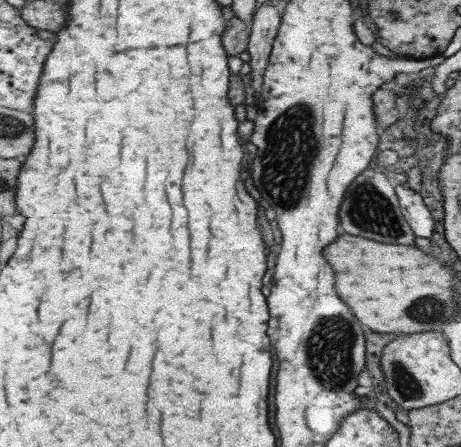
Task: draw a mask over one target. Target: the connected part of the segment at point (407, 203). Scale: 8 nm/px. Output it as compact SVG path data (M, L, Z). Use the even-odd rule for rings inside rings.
M394 183L402 214L408 221L408 226L414 231L414 236L430 239L434 232L434 218L426 207L422 196L407 185Z

